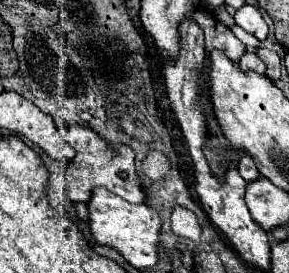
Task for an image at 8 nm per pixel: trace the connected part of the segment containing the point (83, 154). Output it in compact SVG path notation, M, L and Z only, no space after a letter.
M71 124L65 128L65 140L75 148L75 158L65 166L65 196L71 202L87 202L91 198L91 190L97 186L107 188L113 194L119 194L121 198L133 202L133 204L141 204L145 200L143 190L141 190L141 182L135 170L135 152L129 146L113 146L113 144L105 144L105 140L91 130L89 126L81 126L81 124Z

